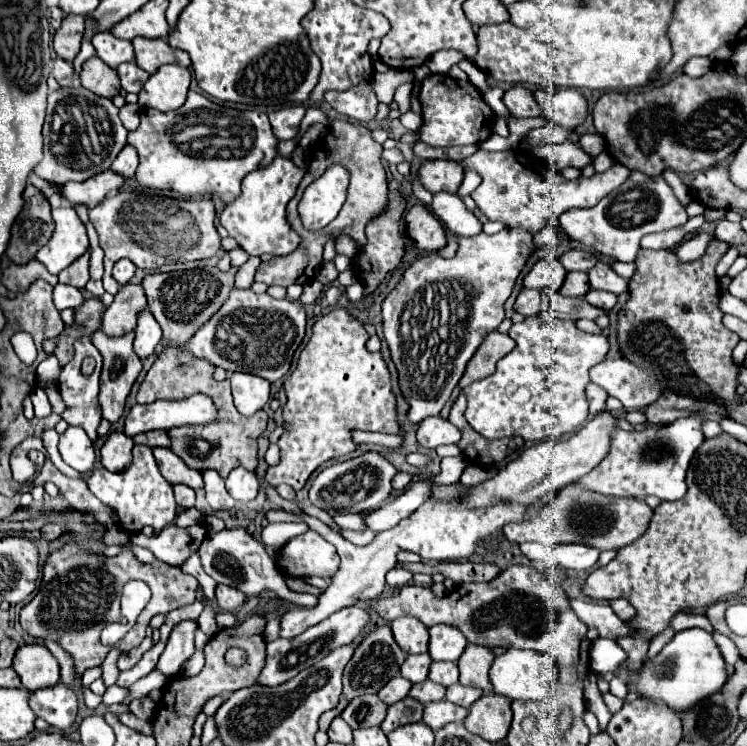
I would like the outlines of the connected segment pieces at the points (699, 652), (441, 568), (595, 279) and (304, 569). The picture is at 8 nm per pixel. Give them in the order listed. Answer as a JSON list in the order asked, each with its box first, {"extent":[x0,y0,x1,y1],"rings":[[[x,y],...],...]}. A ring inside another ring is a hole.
[{"extent":[628,628,726,716],"rings":[[[690,628],[676,632],[654,658],[644,662],[636,674],[630,674],[628,688],[640,698],[664,702],[672,712],[680,716],[686,712],[686,708],[694,708],[694,704],[702,702],[706,696],[712,696],[712,692],[718,692],[726,680],[726,662],[712,634],[700,628]]]},{"extent":[402,562,500,584],"rings":[[[416,562],[416,564],[402,564],[402,568],[406,568],[412,574],[414,572],[426,572],[430,575],[440,573],[454,580],[456,584],[488,582],[500,574],[500,568],[494,564],[474,564],[474,562],[439,562],[435,566]]]},{"extent":[590,262,628,294],"rings":[[[598,262],[590,272],[590,286],[594,290],[606,290],[606,292],[614,292],[614,294],[622,294],[628,288],[628,282],[624,278],[620,278],[608,264]]]},{"extent":[276,530,340,580],"rings":[[[308,530],[282,546],[276,560],[280,570],[286,570],[290,578],[320,576],[330,580],[340,564],[336,548],[314,530]]]}]

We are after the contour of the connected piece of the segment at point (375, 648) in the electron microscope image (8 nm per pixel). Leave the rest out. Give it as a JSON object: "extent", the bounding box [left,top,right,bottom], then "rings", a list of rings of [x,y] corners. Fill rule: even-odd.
{"extent":[320,626,406,730],"rings":[[[376,626],[372,628],[364,638],[362,642],[358,644],[358,648],[354,650],[354,656],[348,660],[346,668],[344,668],[344,692],[340,696],[340,702],[336,708],[332,708],[330,712],[324,712],[320,716],[320,730],[328,730],[330,728],[330,722],[342,714],[342,710],[346,708],[346,704],[360,696],[360,694],[376,694],[390,678],[394,678],[398,672],[400,672],[400,664],[404,662],[406,654],[398,648],[392,632],[390,632],[390,626]]]}

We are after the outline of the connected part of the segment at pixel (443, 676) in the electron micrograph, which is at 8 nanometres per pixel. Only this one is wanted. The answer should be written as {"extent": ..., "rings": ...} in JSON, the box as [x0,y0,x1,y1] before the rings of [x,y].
{"extent":[428,662,458,686],"rings":[[[432,662],[428,678],[442,686],[452,686],[458,682],[458,666],[454,662]]]}

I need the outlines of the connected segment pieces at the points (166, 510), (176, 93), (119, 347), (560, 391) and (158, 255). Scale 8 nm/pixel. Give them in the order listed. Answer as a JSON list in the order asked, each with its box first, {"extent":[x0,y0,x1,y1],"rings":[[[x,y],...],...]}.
[{"extent":[86,444,176,534],"rings":[[[144,444],[134,446],[134,460],[126,470],[110,472],[106,468],[94,468],[86,478],[86,484],[98,500],[118,512],[120,526],[130,534],[140,532],[142,526],[154,526],[154,530],[160,532],[176,518],[176,500],[172,484],[158,472],[152,448]]]},{"extent":[138,64,190,110],"rings":[[[166,64],[154,72],[138,94],[140,108],[154,110],[176,110],[184,104],[190,88],[190,72],[178,64]]]},{"extent":[92,330,142,422],"rings":[[[96,330],[92,334],[92,342],[100,350],[100,354],[104,356],[104,366],[102,366],[102,374],[100,374],[100,406],[104,412],[102,416],[110,422],[116,422],[124,414],[124,406],[126,406],[126,398],[130,394],[130,388],[142,370],[142,362],[138,360],[138,356],[134,356],[134,346],[132,346],[134,332],[124,334],[120,338],[110,338],[102,330]]]},{"extent":[464,314,608,440],"rings":[[[536,314],[524,318],[520,324],[510,328],[510,338],[516,340],[516,348],[506,354],[496,364],[496,372],[464,388],[468,396],[466,420],[468,424],[482,434],[484,438],[504,438],[504,436],[522,436],[524,440],[554,440],[562,434],[578,428],[588,416],[588,402],[584,388],[590,382],[588,370],[602,362],[608,352],[608,340],[604,334],[586,334],[576,328],[572,320],[560,320],[552,314]]]},{"extent":[90,192,222,294],"rings":[[[116,192],[90,210],[90,222],[100,234],[104,256],[104,288],[110,294],[120,290],[112,276],[112,266],[120,258],[132,260],[138,268],[158,268],[170,262],[188,262],[212,258],[222,250],[220,234],[214,226],[214,202],[202,200],[172,200],[138,192]]]}]

